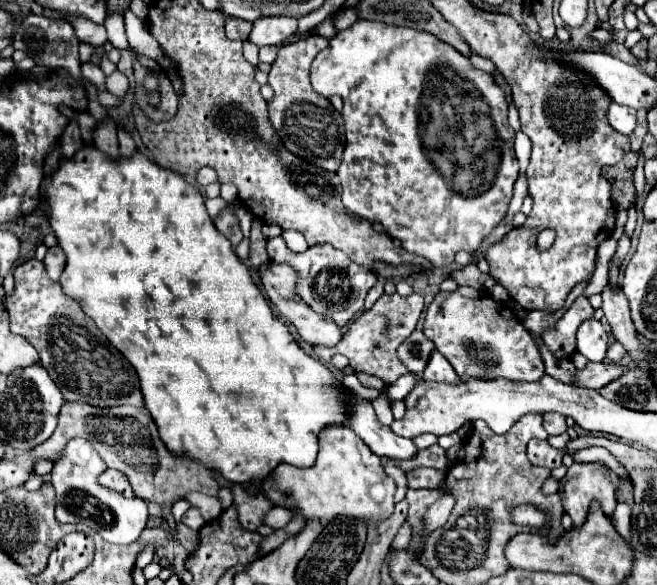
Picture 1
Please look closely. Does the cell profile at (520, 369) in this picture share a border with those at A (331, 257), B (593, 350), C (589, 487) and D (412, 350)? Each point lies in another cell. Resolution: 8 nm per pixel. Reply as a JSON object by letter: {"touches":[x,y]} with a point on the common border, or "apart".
{"A":"apart","B":"apart","C":"apart","D":{"touches":[429,338]}}

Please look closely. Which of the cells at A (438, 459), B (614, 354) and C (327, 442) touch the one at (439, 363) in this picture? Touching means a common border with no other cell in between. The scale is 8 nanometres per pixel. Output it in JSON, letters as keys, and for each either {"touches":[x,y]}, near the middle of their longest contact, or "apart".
{"A":"apart","B":"apart","C":"apart"}

